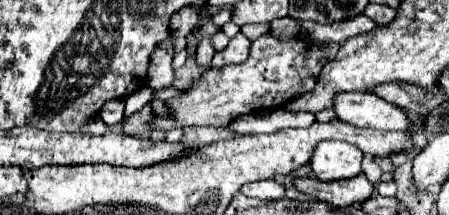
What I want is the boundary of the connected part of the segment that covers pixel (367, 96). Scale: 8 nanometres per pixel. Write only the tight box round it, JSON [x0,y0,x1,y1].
[333,93,409,131]

